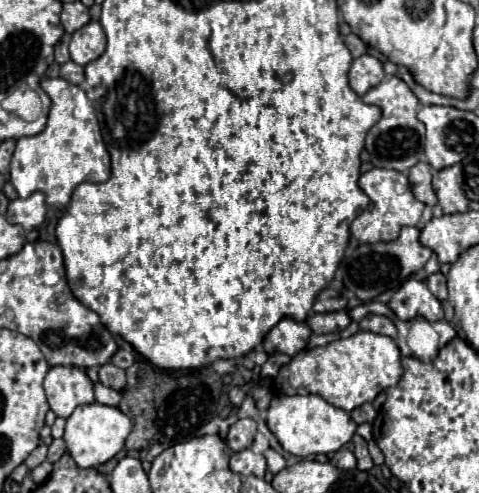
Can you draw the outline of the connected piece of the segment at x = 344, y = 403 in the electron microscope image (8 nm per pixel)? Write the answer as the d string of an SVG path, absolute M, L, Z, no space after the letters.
M359 330L349 338L293 356L293 360L275 376L275 388L283 394L317 394L329 404L351 412L365 402L373 402L379 392L395 386L401 376L401 352L395 340L383 334Z

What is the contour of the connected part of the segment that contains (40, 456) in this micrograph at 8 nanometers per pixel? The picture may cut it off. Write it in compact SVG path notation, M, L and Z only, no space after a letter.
M39 444L29 456L27 456L27 468L35 468L39 466L41 462L45 462L45 456L47 456L47 446L45 444Z

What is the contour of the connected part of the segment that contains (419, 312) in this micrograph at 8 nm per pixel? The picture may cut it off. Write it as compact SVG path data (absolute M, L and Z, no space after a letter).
M409 278L391 298L389 308L401 318L401 320L413 320L417 316L423 316L429 322L443 320L443 306L441 302L429 292L427 284L423 280Z

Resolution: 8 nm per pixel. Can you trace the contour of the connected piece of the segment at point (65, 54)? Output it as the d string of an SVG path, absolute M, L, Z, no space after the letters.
M65 34L65 36L57 42L57 46L55 46L55 62L65 64L65 62L69 60L69 50L67 50L69 40L71 40L71 36L69 36L69 34Z

